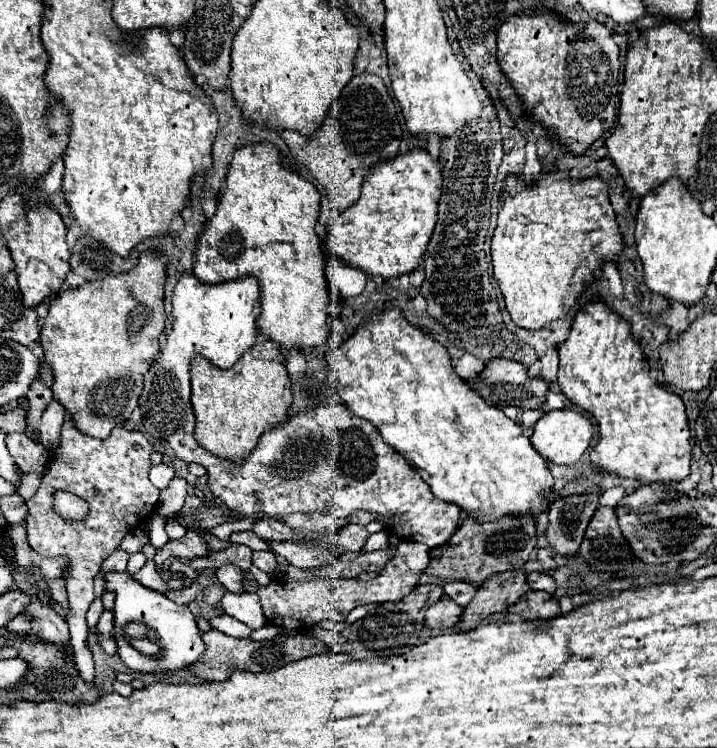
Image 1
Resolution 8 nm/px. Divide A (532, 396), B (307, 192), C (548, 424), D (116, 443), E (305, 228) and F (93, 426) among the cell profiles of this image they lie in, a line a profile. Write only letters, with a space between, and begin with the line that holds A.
A
B E
C
D
F

